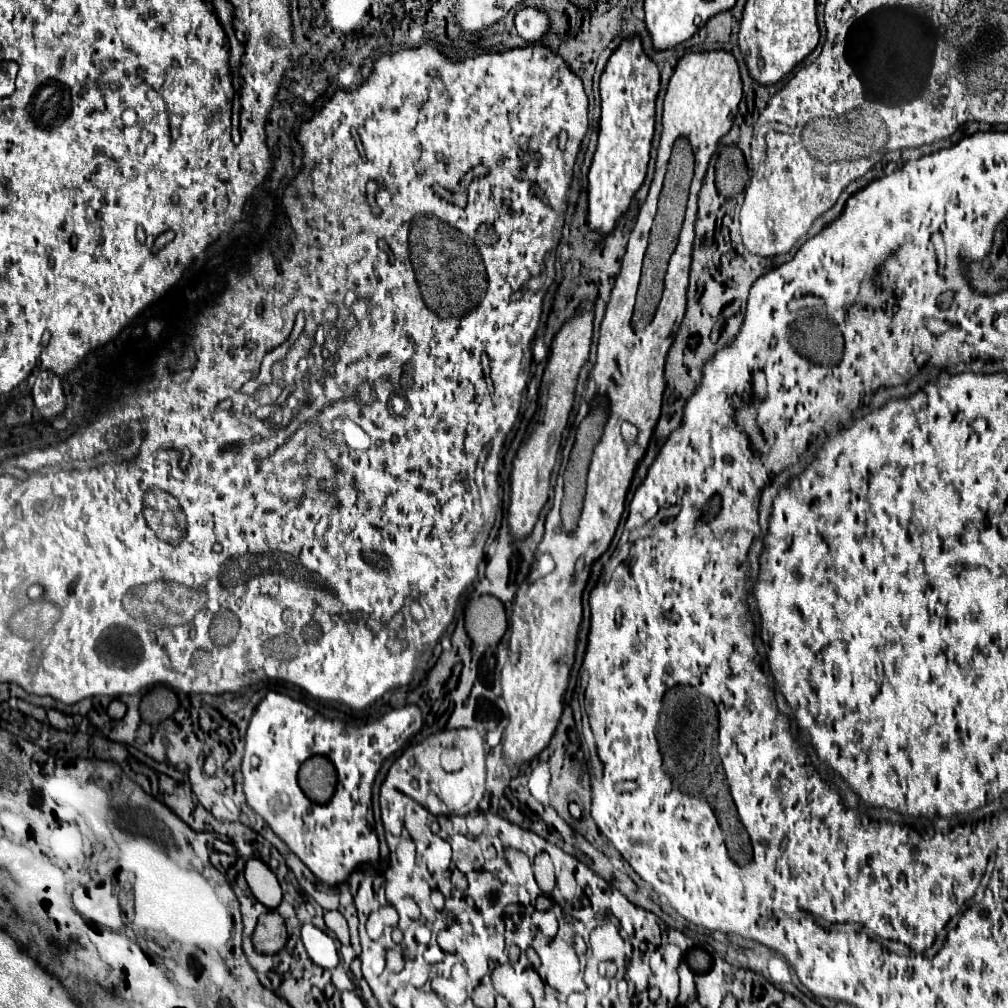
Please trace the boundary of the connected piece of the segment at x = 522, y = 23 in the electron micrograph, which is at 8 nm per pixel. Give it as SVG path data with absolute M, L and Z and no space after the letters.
M523 8L515 16L515 30L527 42L539 42L551 32L551 18L539 8Z

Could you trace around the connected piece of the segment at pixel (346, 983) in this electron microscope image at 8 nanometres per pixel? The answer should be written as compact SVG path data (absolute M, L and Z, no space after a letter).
M335 968L331 974L333 974L333 984L335 984L337 990L341 990L341 992L345 992L345 990L353 992L353 990L355 990L351 978L347 976L347 972L345 972L343 968Z

